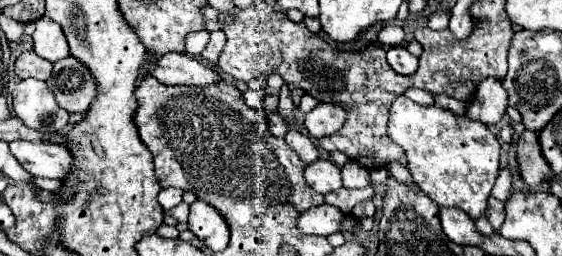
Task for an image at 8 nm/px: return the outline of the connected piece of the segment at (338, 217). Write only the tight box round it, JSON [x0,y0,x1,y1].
[298,204,346,236]

